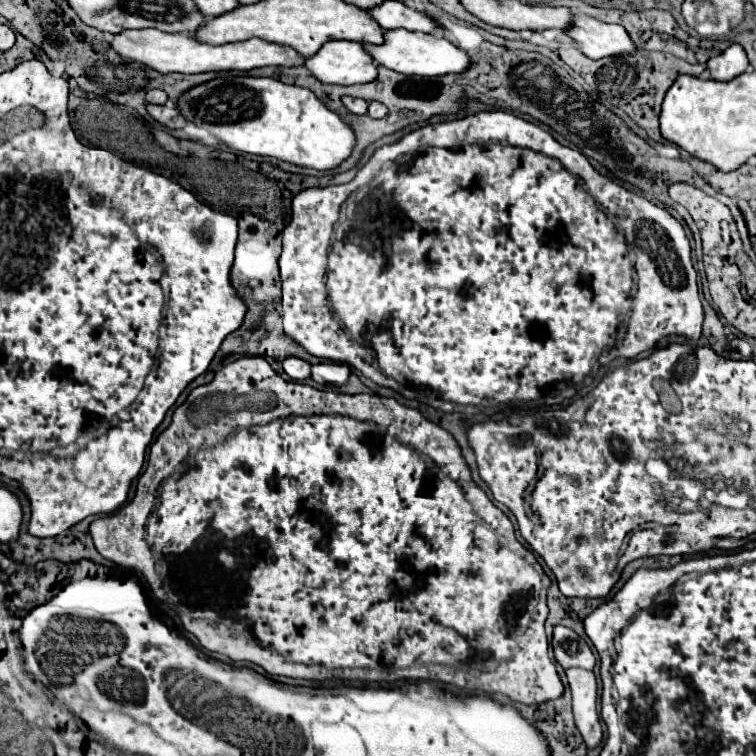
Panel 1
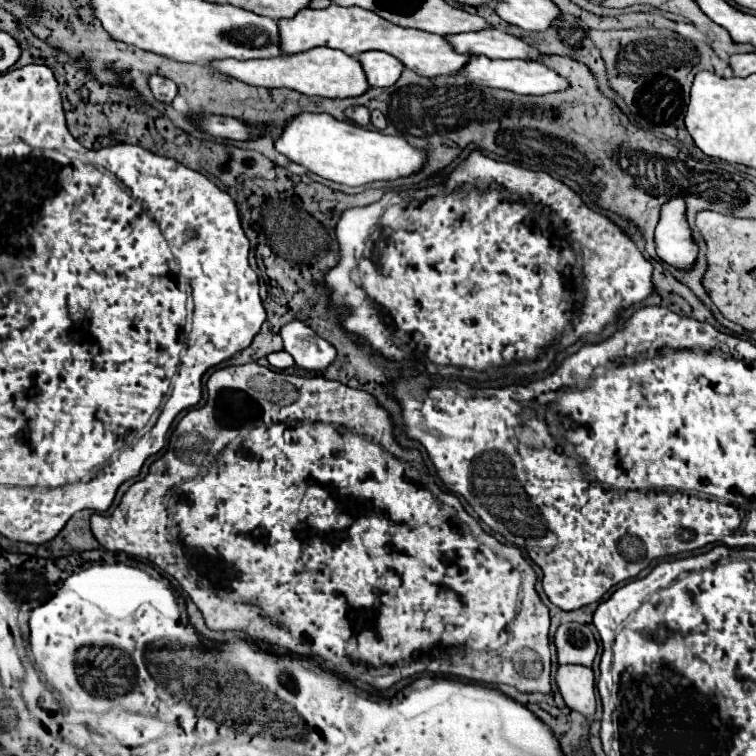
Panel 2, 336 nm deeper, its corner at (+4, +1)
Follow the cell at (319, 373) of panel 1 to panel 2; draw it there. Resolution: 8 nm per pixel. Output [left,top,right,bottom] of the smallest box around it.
[280,321,336,369]

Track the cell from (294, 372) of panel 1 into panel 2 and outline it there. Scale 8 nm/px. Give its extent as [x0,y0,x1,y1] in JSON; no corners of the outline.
[266,351,294,369]

